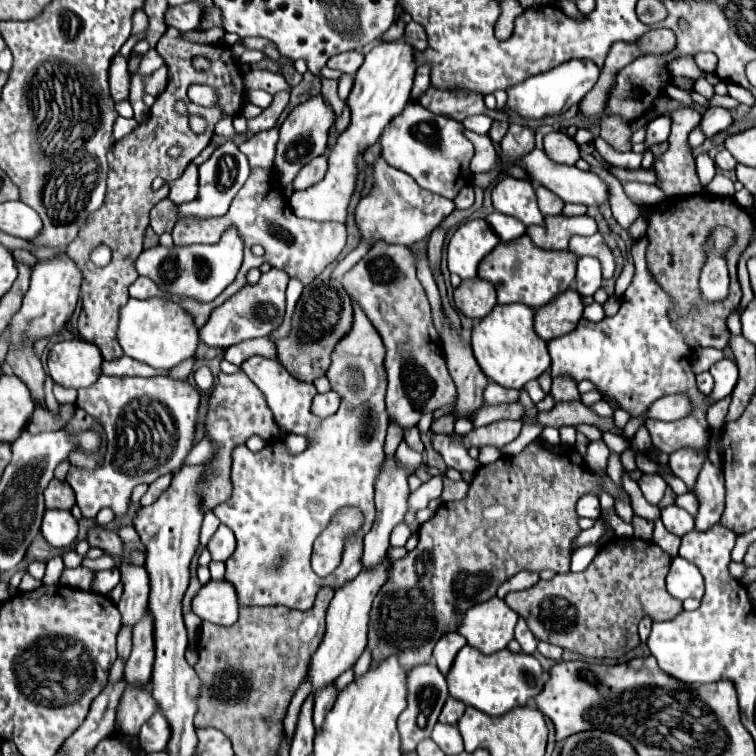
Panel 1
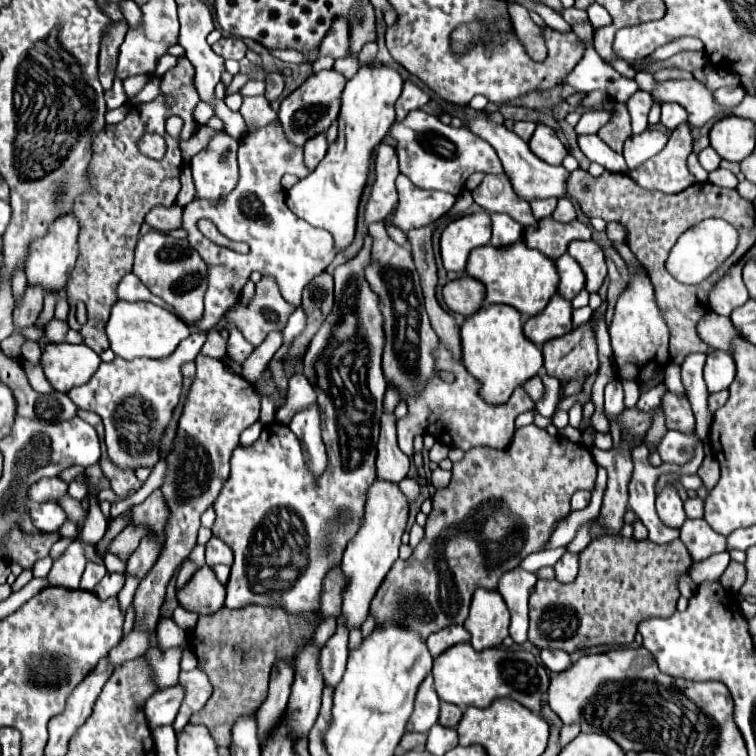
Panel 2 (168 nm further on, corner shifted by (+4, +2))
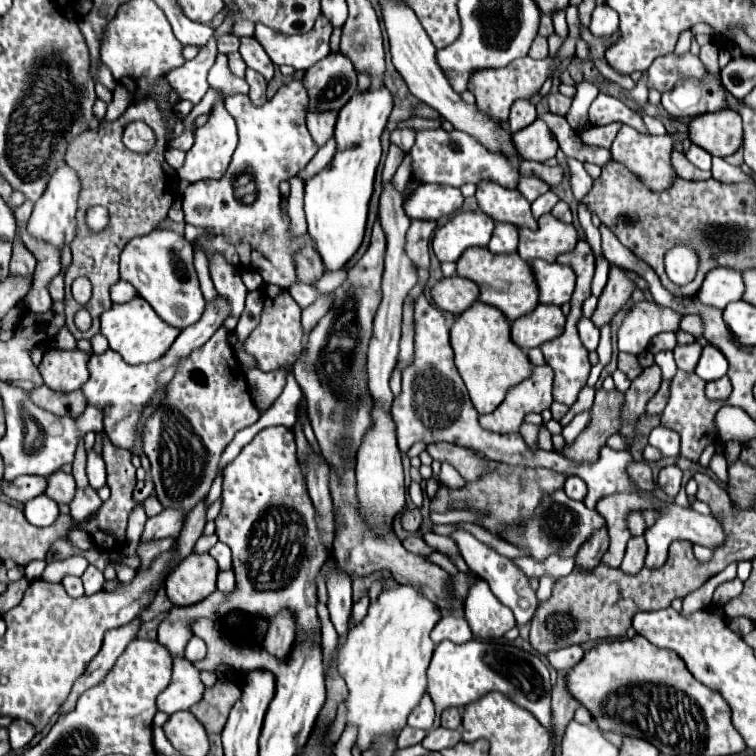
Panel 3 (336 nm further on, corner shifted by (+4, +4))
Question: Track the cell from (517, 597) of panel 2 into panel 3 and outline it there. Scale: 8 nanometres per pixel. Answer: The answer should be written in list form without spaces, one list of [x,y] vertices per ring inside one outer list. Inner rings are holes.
[[[459,530],[459,532],[455,532],[451,538],[453,538],[455,544],[459,546],[461,556],[465,558],[467,566],[469,566],[479,578],[483,578],[483,580],[491,586],[491,592],[499,598],[501,604],[505,604],[507,608],[511,608],[511,612],[515,614],[517,624],[519,624],[519,626],[527,624],[527,622],[531,620],[535,608],[537,608],[537,596],[535,596],[535,590],[533,590],[531,584],[529,584],[529,578],[515,566],[515,562],[513,562],[511,558],[505,558],[505,556],[497,554],[493,548],[481,544],[481,542],[479,542],[473,534],[469,534],[469,532]]]

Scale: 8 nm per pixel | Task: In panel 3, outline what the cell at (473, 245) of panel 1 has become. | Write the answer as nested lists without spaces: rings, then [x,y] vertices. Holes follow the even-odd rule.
[[[480,210],[455,214],[435,232],[433,252],[441,262],[457,262],[467,248],[487,246],[493,226],[493,220]]]

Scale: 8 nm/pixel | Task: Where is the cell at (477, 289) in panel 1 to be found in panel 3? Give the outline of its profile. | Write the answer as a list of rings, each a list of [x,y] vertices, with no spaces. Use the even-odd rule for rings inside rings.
[[[451,276],[451,278],[439,280],[435,288],[431,290],[431,294],[437,308],[453,312],[453,314],[461,314],[467,308],[471,308],[473,302],[477,302],[479,286],[467,278]]]

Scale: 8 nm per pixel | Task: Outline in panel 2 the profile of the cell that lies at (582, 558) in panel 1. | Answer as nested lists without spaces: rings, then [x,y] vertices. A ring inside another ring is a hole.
[[[563,554],[563,558],[553,566],[555,580],[563,582],[563,584],[569,584],[577,574],[577,566],[579,566],[579,556],[577,554]]]

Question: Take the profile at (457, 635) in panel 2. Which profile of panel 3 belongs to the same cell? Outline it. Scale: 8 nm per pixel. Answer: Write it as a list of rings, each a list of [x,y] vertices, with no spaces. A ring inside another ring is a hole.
[[[445,614],[439,620],[439,624],[435,624],[435,628],[431,632],[431,640],[435,644],[439,644],[443,640],[451,640],[455,644],[461,644],[461,642],[469,642],[471,638],[473,638],[473,634],[471,634],[467,620],[453,616],[453,614]]]

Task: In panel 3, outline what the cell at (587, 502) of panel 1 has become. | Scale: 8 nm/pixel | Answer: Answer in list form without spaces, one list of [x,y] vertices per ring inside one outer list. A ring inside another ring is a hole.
[[[571,476],[567,482],[565,482],[565,494],[573,500],[583,500],[587,496],[587,486],[583,484],[583,480],[579,480],[577,476]]]

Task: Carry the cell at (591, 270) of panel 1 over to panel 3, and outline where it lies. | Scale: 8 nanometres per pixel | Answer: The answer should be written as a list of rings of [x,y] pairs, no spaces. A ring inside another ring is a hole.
[[[531,260],[531,268],[535,268],[535,280],[539,284],[539,302],[541,304],[565,304],[571,300],[573,290],[575,290],[575,272],[571,266],[559,264],[559,262],[545,262],[545,260]]]

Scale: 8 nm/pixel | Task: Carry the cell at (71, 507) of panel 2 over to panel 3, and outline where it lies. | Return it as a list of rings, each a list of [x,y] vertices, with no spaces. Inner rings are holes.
[[[55,472],[51,474],[49,480],[49,498],[55,500],[57,504],[71,504],[73,496],[75,496],[75,478],[71,474],[65,472]]]

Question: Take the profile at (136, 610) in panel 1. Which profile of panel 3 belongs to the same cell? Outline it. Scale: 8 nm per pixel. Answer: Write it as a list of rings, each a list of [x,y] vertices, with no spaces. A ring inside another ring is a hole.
[[[163,510],[159,516],[153,516],[147,520],[145,530],[141,540],[149,542],[155,538],[167,538],[167,536],[175,536],[181,528],[181,512],[173,512],[173,510]]]

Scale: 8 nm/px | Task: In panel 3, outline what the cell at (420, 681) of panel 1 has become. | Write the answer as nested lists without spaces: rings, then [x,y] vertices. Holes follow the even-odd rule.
[[[425,692],[419,706],[411,712],[409,716],[409,726],[411,728],[421,728],[421,730],[431,730],[433,726],[433,720],[435,720],[435,706],[433,706],[433,700],[431,696]]]

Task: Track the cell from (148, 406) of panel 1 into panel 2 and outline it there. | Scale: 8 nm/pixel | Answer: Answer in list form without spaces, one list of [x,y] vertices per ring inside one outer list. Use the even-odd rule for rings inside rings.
[[[193,330],[191,336],[185,338],[171,356],[161,360],[137,358],[129,362],[115,356],[113,362],[101,362],[87,384],[69,390],[69,398],[81,410],[89,410],[101,416],[105,424],[105,438],[109,442],[109,458],[117,466],[153,468],[159,462],[159,440],[181,396],[181,366],[193,360],[191,356],[199,354],[205,340],[205,332]]]

